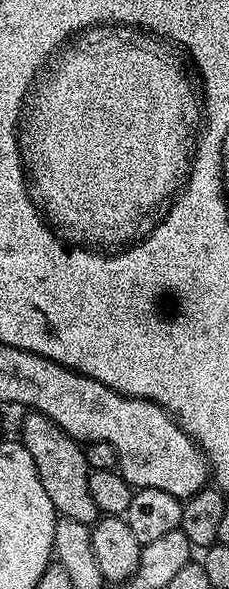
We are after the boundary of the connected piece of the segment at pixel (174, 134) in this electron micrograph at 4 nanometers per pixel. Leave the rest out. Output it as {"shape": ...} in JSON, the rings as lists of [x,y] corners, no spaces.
{"shape":[[[121,23],[95,25],[94,28],[84,29],[77,34],[53,58],[54,69],[47,68],[44,76],[37,82],[32,93],[32,100],[28,105],[28,112],[20,125],[18,146],[22,149],[22,164],[26,170],[30,196],[33,197],[42,216],[46,218],[46,224],[66,244],[95,251],[121,251],[141,241],[142,238],[149,237],[150,232],[165,216],[169,203],[185,184],[190,173],[196,142],[200,136],[200,126],[204,121],[204,105],[200,100],[199,90],[198,93],[194,90],[194,85],[190,82],[181,59],[173,51],[175,52],[165,40],[135,29],[132,25]]]}

